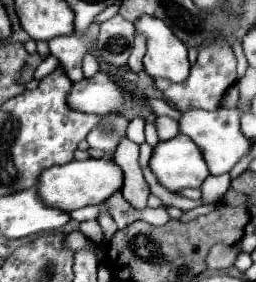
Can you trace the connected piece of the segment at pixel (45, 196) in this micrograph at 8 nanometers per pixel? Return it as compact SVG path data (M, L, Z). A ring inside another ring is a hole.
M71 160L63 166L51 166L41 172L35 190L41 202L49 208L57 208L61 212L73 212L77 208L89 206L89 204L101 204L105 198L109 198L113 192L117 192L123 184L123 172L121 168L111 160Z

